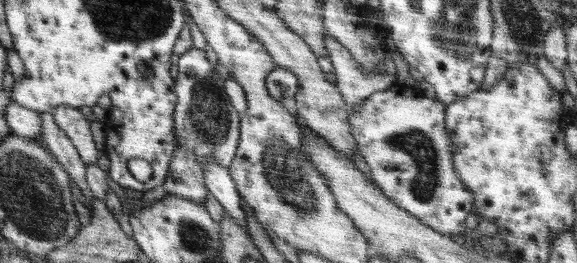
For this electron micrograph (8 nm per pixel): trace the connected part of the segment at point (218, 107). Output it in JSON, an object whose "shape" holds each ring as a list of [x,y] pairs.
{"shape":[[[193,47],[187,50],[185,54],[179,56],[177,60],[179,76],[176,81],[177,104],[176,111],[173,112],[173,120],[177,128],[177,154],[173,156],[171,167],[163,184],[164,190],[169,195],[185,197],[189,200],[205,203],[205,194],[207,194],[207,182],[203,182],[205,176],[204,160],[213,157],[218,163],[228,167],[235,158],[235,152],[238,151],[237,142],[239,138],[239,114],[231,106],[227,94],[223,92],[223,80],[213,76],[211,62],[207,60],[204,50]]]}

